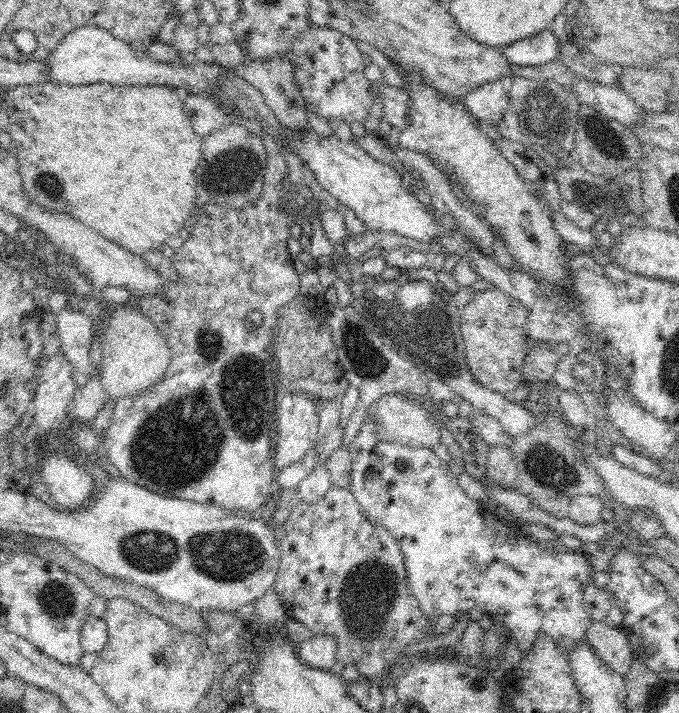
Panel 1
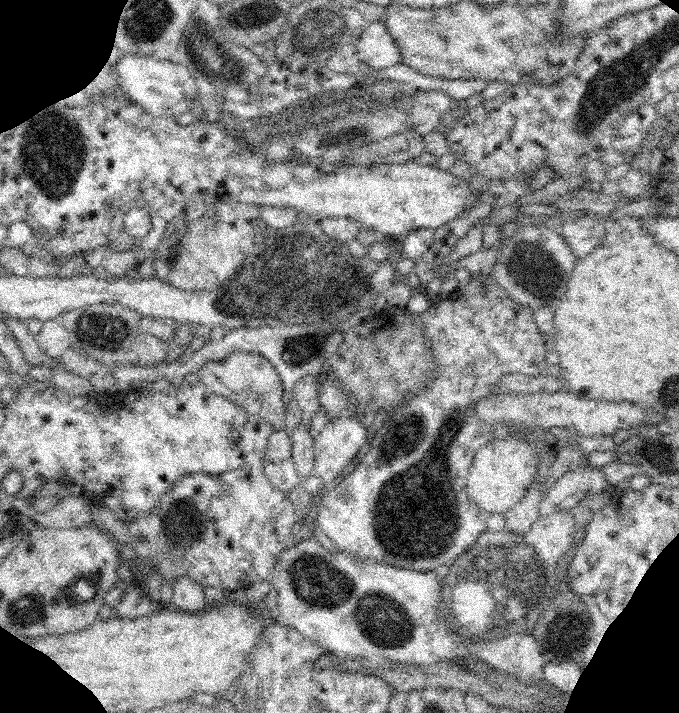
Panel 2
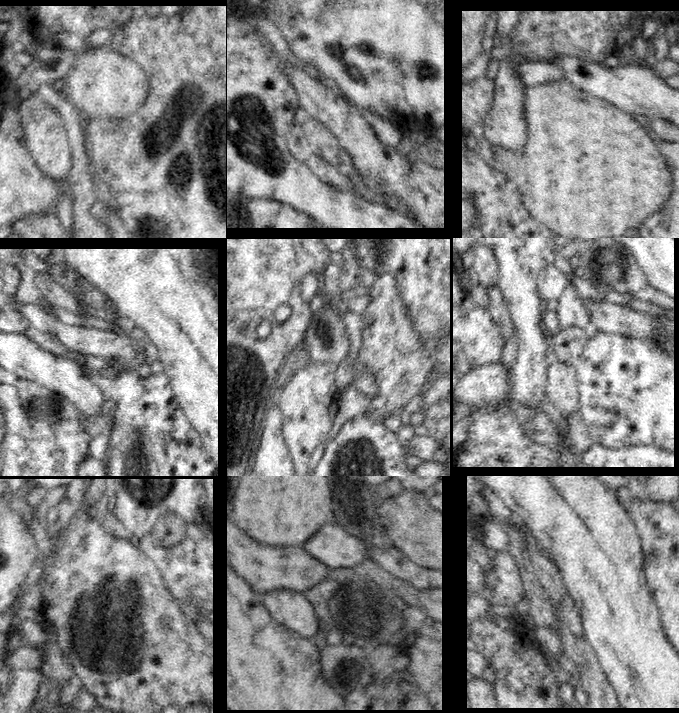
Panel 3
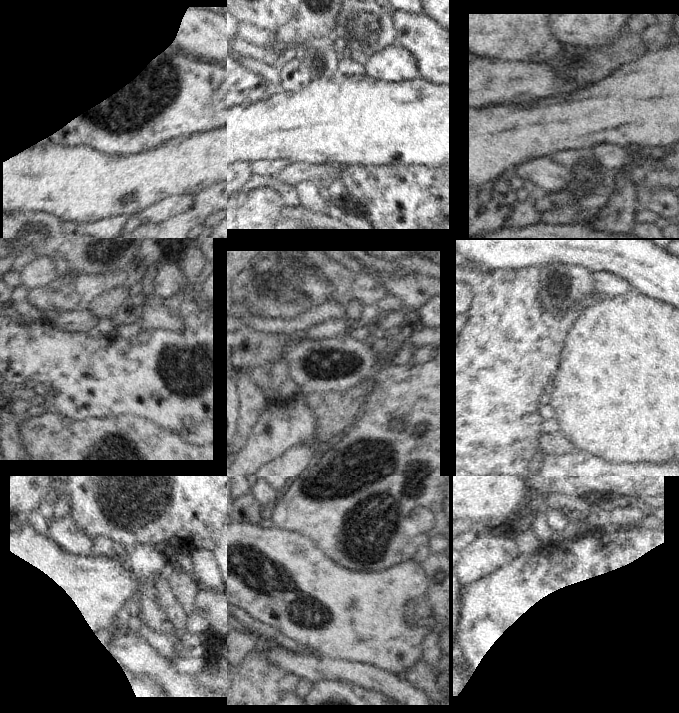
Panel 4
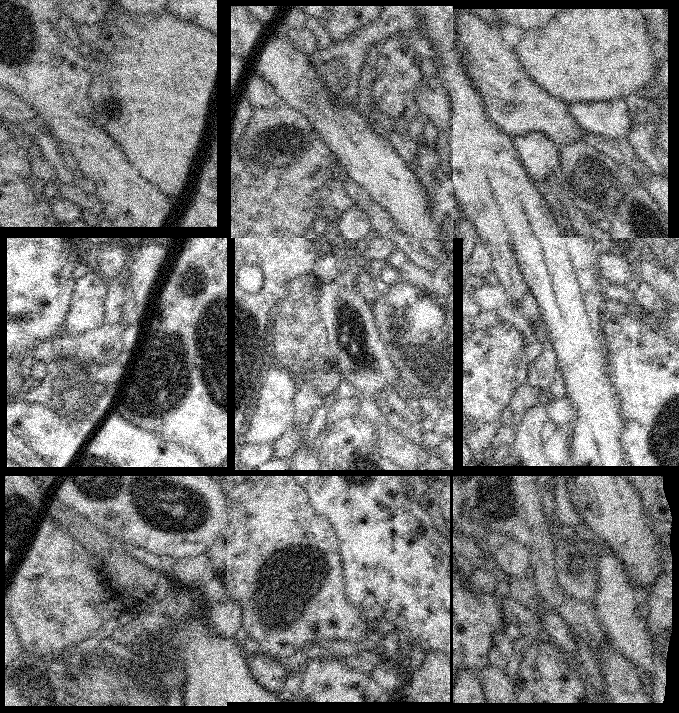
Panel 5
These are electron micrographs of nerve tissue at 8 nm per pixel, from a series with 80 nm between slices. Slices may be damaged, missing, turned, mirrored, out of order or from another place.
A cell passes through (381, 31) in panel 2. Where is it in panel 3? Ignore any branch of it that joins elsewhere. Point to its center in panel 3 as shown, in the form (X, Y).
(289, 608)

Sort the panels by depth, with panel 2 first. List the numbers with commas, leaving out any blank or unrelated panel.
2, 1, 5, 4, 3

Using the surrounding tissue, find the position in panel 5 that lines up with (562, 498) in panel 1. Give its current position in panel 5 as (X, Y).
(499, 537)

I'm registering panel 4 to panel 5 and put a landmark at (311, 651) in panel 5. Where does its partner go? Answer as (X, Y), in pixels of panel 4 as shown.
(68, 480)

